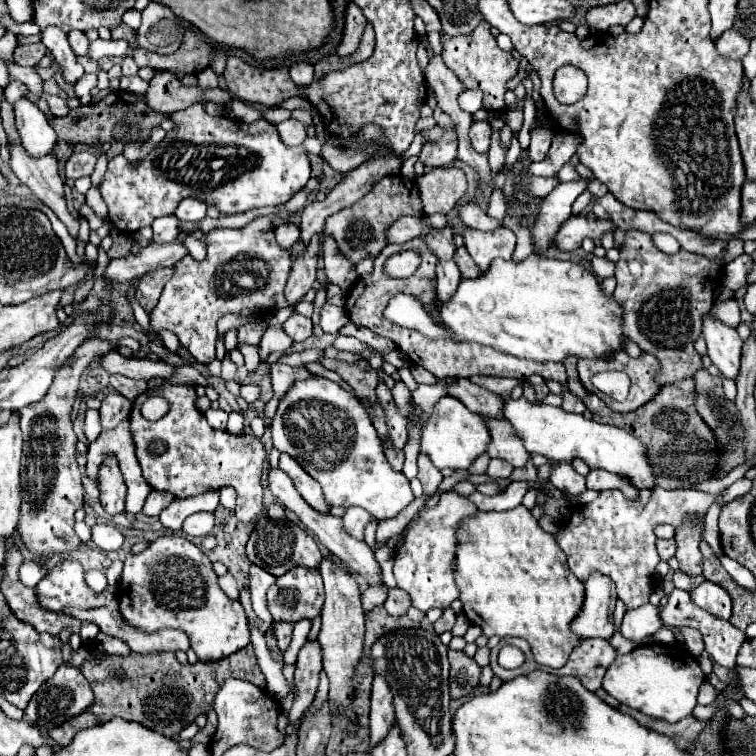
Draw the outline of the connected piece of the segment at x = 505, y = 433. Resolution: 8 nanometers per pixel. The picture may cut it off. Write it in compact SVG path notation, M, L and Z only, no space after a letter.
M482 416L482 420L490 430L490 444L486 454L490 458L502 458L516 468L524 466L530 454L526 454L526 448L522 446L522 440L516 438L512 426L506 420L498 420L492 416Z

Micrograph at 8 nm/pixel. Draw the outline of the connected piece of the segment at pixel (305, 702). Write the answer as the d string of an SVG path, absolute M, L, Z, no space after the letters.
M306 640L306 644L298 652L296 660L296 700L288 714L290 722L300 720L306 708L310 706L316 688L318 688L318 674L322 672L322 648L316 640Z

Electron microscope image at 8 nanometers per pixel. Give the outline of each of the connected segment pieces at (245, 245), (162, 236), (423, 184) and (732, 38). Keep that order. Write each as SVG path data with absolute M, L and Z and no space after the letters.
M266 216L252 220L240 230L216 228L206 234L194 230L190 236L202 240L208 254L202 262L186 254L172 266L174 274L166 282L158 304L150 310L150 328L174 332L196 362L208 364L216 358L216 322L224 314L254 306L276 312L286 306L284 284L290 276L290 254L274 240L274 224Z
M166 216L166 218L158 218L152 224L154 236L152 240L158 244L166 244L166 242L174 242L178 236L178 218L174 216Z
M434 168L416 178L424 214L448 214L466 194L466 174L460 168Z
M726 30L718 40L716 40L716 50L722 58L734 58L740 60L748 52L750 42L736 30Z

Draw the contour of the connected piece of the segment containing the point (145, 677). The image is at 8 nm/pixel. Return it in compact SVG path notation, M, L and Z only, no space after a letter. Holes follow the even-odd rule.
M252 644L230 654L230 658L222 658L222 662L178 664L174 654L150 654L150 656L132 654L126 658L110 656L110 662L86 662L86 666L82 666L82 674L90 682L96 702L94 706L90 706L90 710L86 710L86 714L72 718L70 722L66 722L66 726L50 730L50 736L58 746L66 746L78 730L100 726L112 718L134 720L150 730L156 730L172 738L178 736L182 728L192 724L196 716L206 714L212 708L212 700L226 678L232 676L242 678L260 688L264 688L266 684L264 674L256 662ZM106 666L118 666L124 678L116 680L112 674L106 674Z

